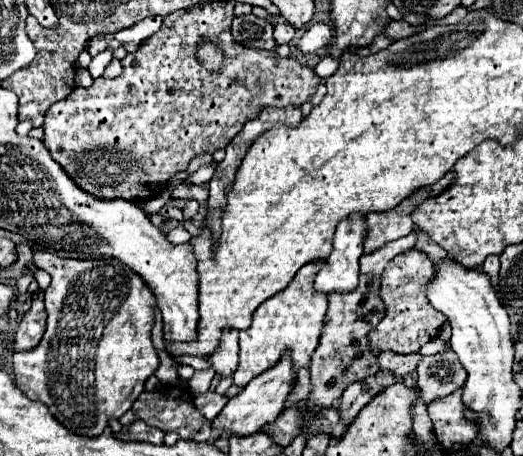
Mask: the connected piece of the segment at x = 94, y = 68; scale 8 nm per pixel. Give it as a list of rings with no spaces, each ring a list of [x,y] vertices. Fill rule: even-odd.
[[[111,40],[111,44],[109,44],[109,48],[105,50],[105,52],[101,52],[101,54],[97,54],[93,60],[91,60],[91,64],[89,64],[89,72],[91,72],[91,78],[95,80],[95,78],[99,78],[99,76],[103,76],[103,70],[105,70],[105,66],[113,60],[113,50],[115,48],[119,48],[121,44],[117,42],[117,40]]]

